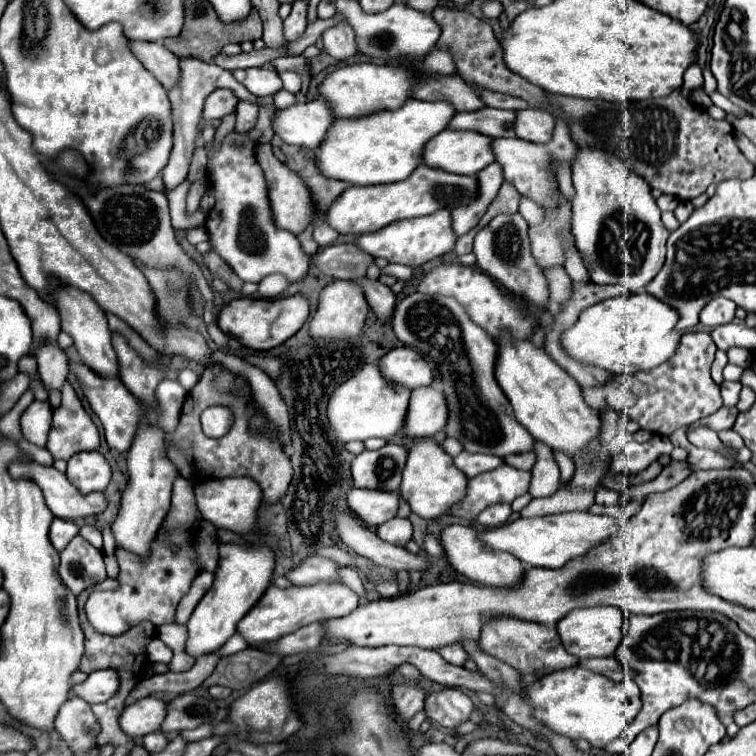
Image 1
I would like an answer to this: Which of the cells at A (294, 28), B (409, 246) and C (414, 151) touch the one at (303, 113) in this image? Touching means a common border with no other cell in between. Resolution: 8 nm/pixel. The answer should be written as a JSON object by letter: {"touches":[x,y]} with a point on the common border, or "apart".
{"A":"apart","B":"apart","C":{"touches":[326,134]}}

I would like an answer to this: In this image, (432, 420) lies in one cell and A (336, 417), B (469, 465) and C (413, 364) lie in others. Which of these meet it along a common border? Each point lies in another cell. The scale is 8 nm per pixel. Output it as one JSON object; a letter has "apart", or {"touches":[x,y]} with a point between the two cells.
{"A":{"touches":[407,410]},"B":"apart","C":{"touches":[422,386]}}

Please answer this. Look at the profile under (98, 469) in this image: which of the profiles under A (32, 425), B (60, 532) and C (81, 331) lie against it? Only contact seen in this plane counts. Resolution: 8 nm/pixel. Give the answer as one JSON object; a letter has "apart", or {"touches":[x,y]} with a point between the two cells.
{"A":"apart","B":"apart","C":"apart"}

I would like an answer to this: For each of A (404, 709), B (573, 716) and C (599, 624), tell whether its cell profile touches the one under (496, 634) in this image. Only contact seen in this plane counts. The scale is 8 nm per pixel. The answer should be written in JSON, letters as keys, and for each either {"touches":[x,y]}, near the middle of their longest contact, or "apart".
{"A":"apart","B":{"touches":[562,669]},"C":{"touches":[563,646]}}

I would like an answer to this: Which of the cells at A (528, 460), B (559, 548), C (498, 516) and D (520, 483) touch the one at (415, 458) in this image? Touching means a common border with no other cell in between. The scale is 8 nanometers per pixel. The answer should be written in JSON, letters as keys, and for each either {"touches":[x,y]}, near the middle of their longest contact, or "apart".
{"A":"apart","B":"apart","C":"apart","D":{"touches":[462,499]}}

